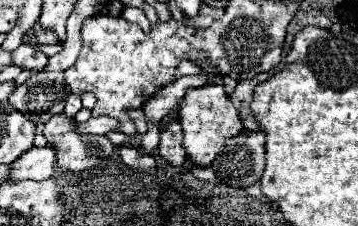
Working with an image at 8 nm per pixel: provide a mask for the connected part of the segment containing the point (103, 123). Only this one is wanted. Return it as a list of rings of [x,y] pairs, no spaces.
[[[99,116],[99,118],[89,118],[87,122],[75,122],[75,126],[79,130],[77,134],[107,134],[117,128],[117,122],[113,122],[113,118]]]

